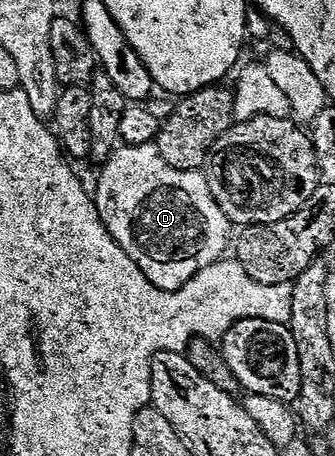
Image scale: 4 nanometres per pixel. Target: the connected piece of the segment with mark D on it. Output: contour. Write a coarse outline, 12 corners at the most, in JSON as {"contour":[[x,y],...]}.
{"contour":[[120,145],[93,201],[125,256],[180,290],[233,226],[206,173]]}

